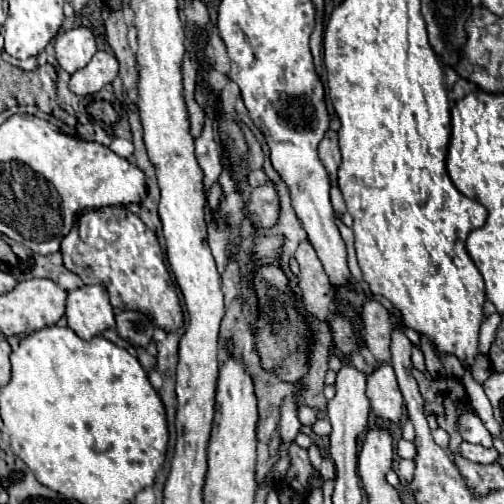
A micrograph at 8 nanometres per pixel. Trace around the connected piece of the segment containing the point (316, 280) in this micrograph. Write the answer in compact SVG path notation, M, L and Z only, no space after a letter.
M306 239L298 245L296 251L296 261L300 265L300 289L302 289L302 299L306 303L306 309L324 321L330 313L330 303L332 303L332 291L328 283L328 275L312 247L312 243Z

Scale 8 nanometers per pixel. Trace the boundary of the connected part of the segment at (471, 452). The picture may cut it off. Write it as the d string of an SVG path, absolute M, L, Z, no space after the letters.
M462 443L458 453L468 457L470 461L476 461L476 463L494 463L498 459L498 455L500 455L494 447L486 449L482 445L472 445L472 443Z

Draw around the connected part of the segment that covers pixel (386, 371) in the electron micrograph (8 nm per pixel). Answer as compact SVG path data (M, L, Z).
M382 363L370 377L366 385L366 397L372 405L372 413L378 419L384 419L392 425L400 423L404 399L396 383L394 369L388 363Z

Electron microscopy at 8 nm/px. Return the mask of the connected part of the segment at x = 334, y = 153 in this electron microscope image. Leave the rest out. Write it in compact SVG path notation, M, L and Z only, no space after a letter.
M328 131L318 147L318 155L322 165L328 171L330 177L330 185L336 187L338 181L338 167L340 167L340 149L338 149L338 133L336 131Z

